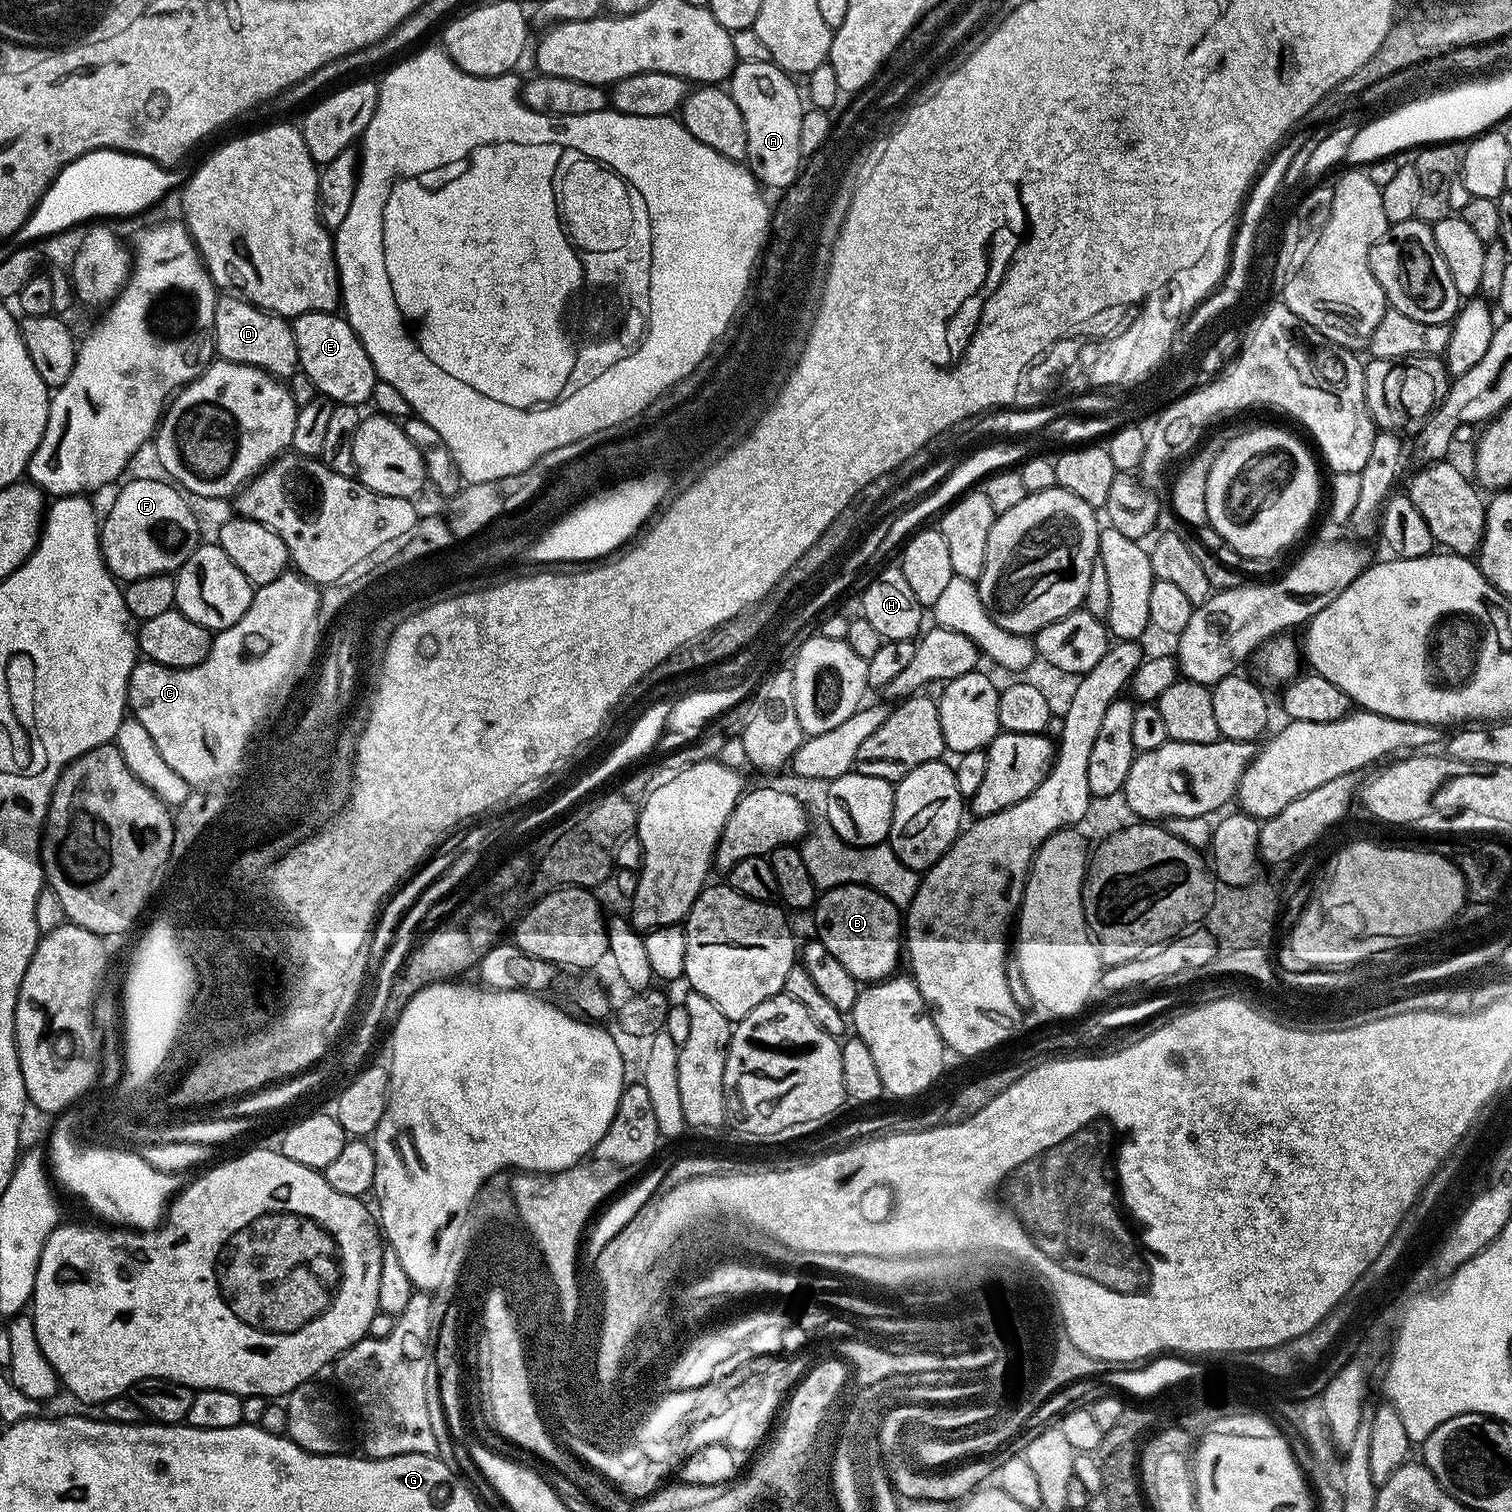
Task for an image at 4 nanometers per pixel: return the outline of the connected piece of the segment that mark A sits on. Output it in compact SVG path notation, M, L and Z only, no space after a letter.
M741 60L732 69L730 91L734 102L738 102L738 110L742 110L742 122L746 122L746 167L765 189L788 189L801 175L798 133L806 110L801 89L796 88L791 75L772 60Z

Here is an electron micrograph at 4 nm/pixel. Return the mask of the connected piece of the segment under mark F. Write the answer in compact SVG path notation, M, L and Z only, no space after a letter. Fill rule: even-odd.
M167 479L122 485L112 504L110 514L106 514L100 524L100 553L117 581L175 574L202 543L195 512L185 493Z

